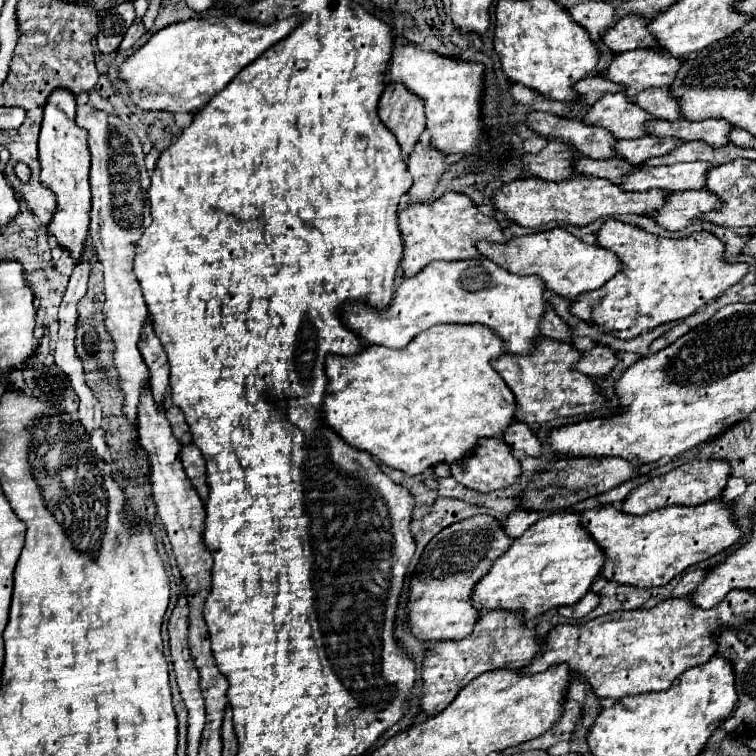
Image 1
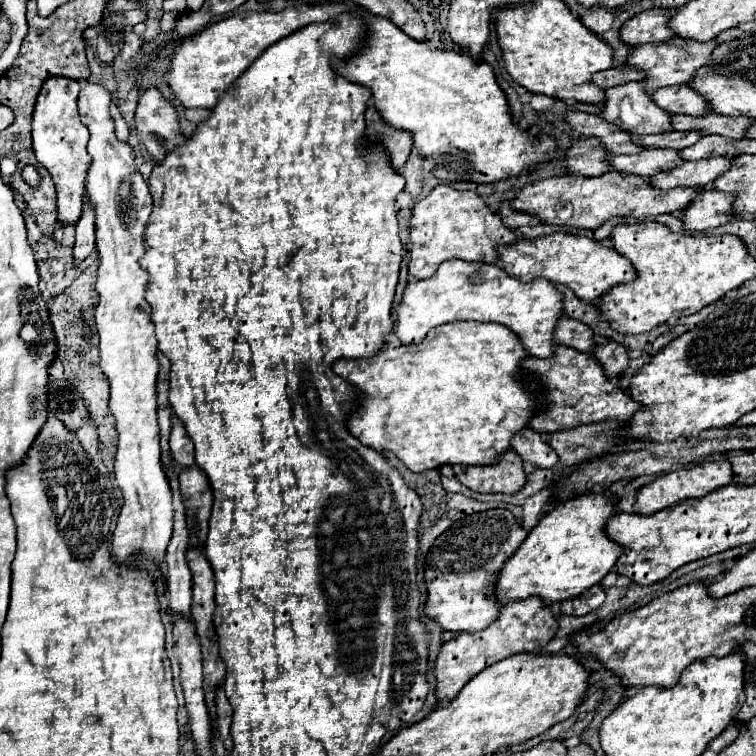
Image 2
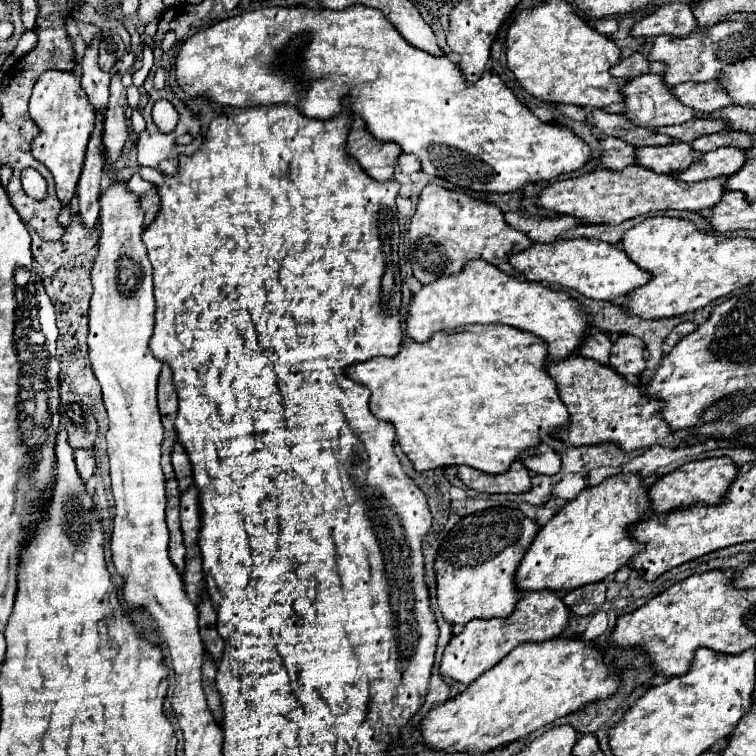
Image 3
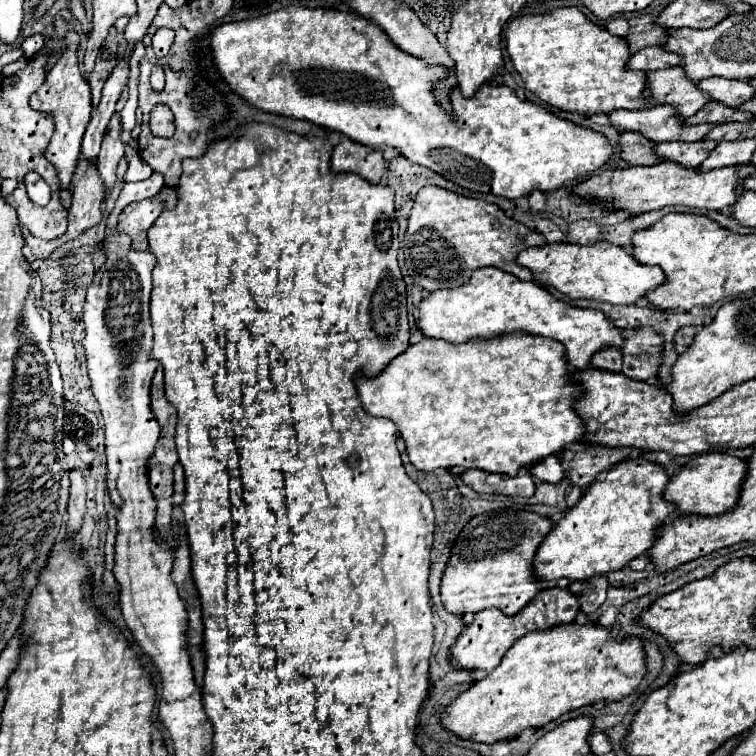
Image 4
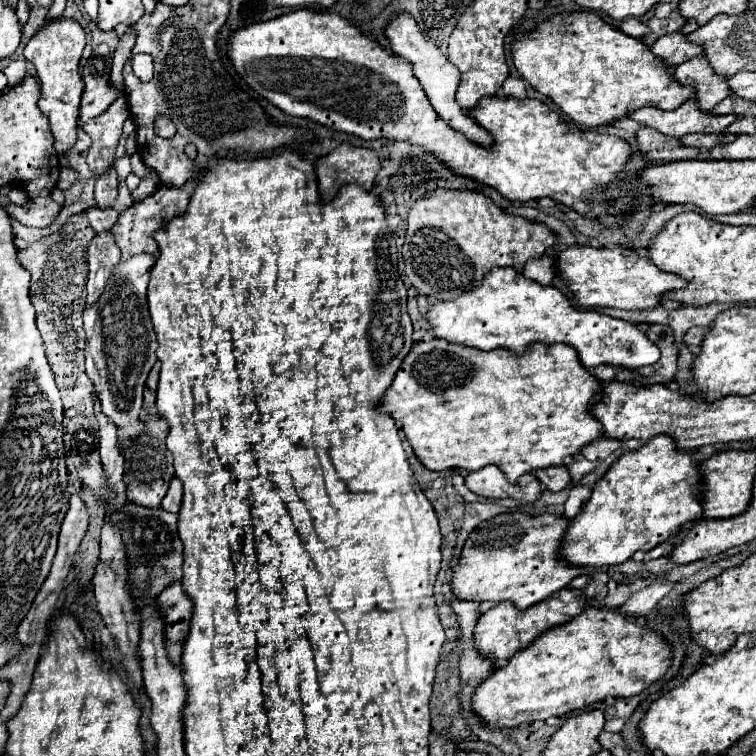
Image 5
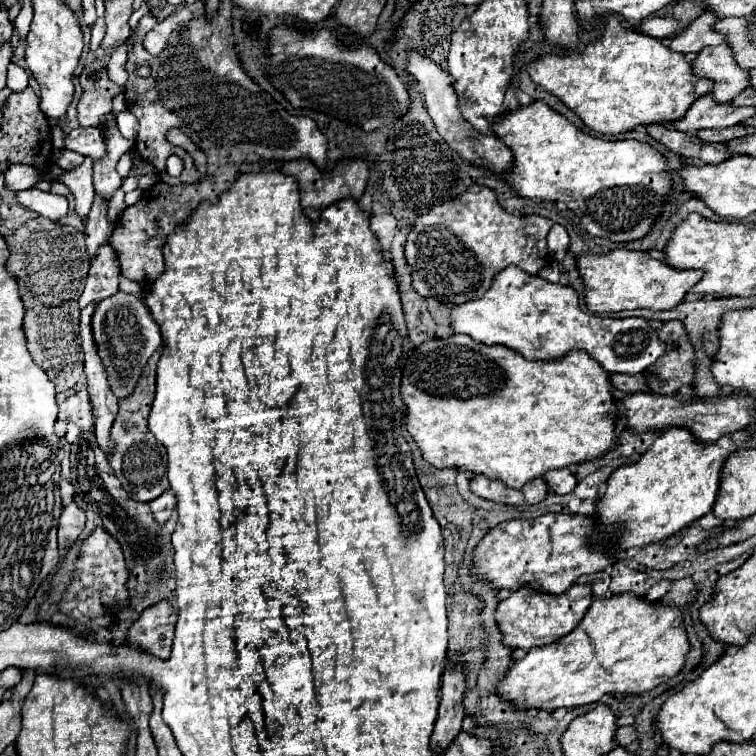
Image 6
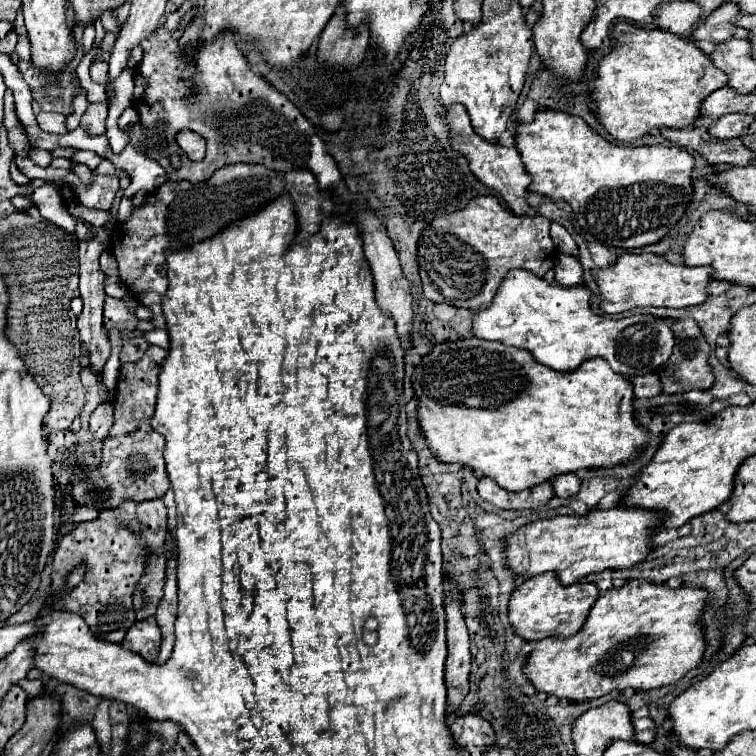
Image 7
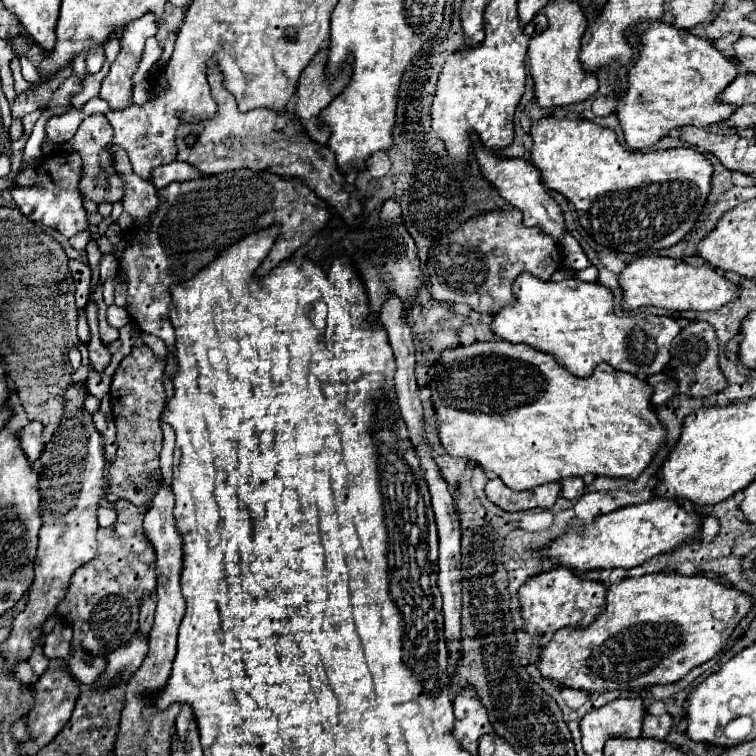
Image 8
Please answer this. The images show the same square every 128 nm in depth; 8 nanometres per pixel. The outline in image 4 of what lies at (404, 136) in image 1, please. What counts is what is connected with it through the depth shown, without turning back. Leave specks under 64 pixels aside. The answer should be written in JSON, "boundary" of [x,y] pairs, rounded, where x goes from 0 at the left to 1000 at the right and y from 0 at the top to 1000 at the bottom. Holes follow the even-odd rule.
{"boundary":[[[458,180],[450,183],[439,204],[442,228],[468,228],[479,235],[487,235],[487,241],[500,243],[511,233],[511,222],[513,214],[508,212],[503,198],[495,198],[481,190],[471,190]]]}

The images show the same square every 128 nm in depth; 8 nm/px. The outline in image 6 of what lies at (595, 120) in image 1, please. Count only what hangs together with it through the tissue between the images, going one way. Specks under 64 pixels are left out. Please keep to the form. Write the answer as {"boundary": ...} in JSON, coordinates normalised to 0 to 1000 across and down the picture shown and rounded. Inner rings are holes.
{"boundary":[[[960,58],[931,63],[915,79],[915,98],[939,103],[944,108],[944,135],[966,135],[984,116],[989,116],[989,95],[981,93],[971,79]]]}

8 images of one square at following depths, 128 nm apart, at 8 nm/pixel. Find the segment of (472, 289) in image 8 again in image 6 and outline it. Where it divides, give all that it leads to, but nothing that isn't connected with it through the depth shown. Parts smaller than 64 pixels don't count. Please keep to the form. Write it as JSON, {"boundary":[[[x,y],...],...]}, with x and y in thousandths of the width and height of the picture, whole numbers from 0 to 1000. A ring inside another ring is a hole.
{"boundary":[[[624,246],[608,259],[585,267],[558,283],[558,310],[540,310],[534,339],[537,349],[545,360],[545,381],[561,392],[574,394],[585,402],[611,402],[616,397],[630,397],[640,392],[640,386],[651,378],[651,368],[664,360],[669,352],[680,349],[698,362],[712,362],[717,352],[725,349],[725,325],[722,312],[730,302],[728,288],[717,286],[680,286],[661,275],[656,257],[643,246]]]}

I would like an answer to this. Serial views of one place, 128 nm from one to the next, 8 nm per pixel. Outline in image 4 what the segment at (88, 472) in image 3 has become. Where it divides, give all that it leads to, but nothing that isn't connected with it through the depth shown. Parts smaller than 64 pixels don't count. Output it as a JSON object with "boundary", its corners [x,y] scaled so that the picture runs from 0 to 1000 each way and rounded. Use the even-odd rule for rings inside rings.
{"boundary":[[[106,622],[93,624],[93,664],[90,664],[90,690],[87,706],[95,712],[108,696],[108,685],[114,677],[114,635]]]}

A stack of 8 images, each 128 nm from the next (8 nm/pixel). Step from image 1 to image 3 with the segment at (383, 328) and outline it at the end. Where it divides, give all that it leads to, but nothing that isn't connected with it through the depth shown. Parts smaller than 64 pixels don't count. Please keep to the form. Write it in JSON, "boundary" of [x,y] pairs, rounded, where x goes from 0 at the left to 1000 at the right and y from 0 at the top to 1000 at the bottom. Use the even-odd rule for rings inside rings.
{"boundary":[[[638,344],[616,347],[606,362],[582,365],[558,378],[542,397],[537,442],[548,452],[563,452],[577,437],[601,437],[616,429],[672,429],[701,439],[725,455],[725,471],[730,476],[746,476],[762,468],[767,450],[780,437],[767,402],[749,386],[730,384],[714,373],[688,373],[683,365],[672,365]]]}

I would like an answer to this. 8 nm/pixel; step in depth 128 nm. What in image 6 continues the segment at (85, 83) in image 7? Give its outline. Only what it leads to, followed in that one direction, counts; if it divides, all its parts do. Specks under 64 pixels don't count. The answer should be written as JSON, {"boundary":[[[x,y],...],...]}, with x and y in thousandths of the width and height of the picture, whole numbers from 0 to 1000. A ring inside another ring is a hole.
{"boundary":[[[130,24],[130,26],[124,29],[120,42],[122,53],[119,53],[119,63],[130,63],[130,61],[132,61],[132,56],[135,56],[135,50],[138,50],[138,45],[140,45],[140,32],[138,32],[138,24]]]}

